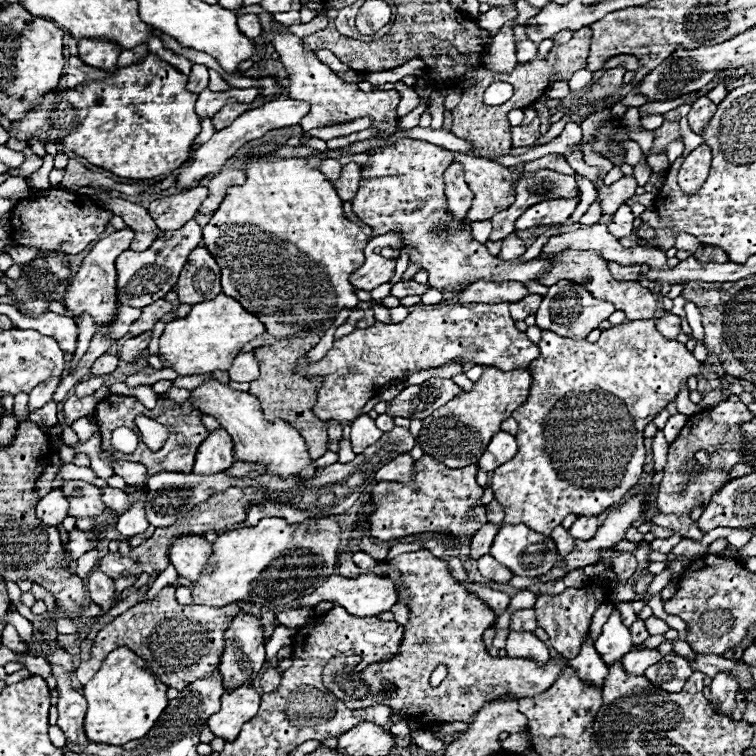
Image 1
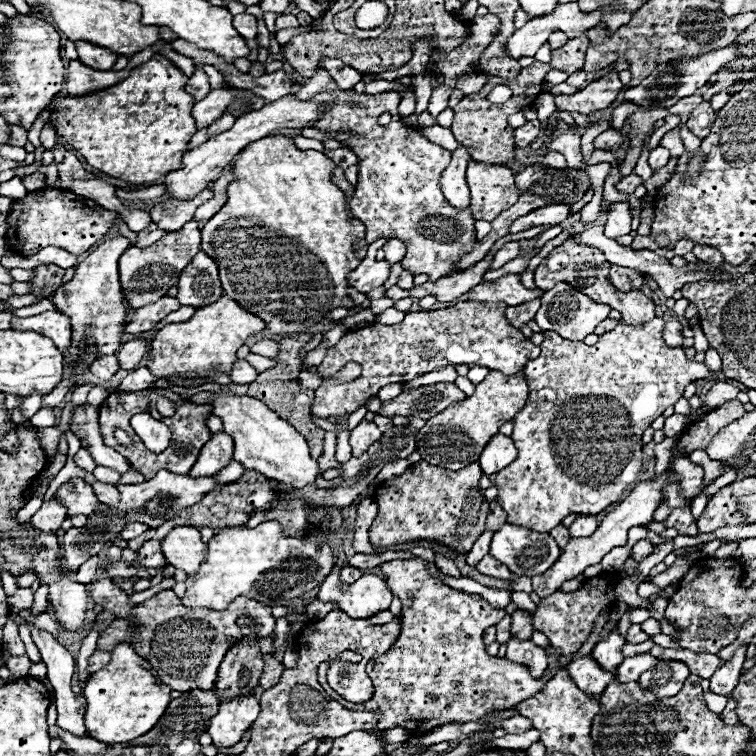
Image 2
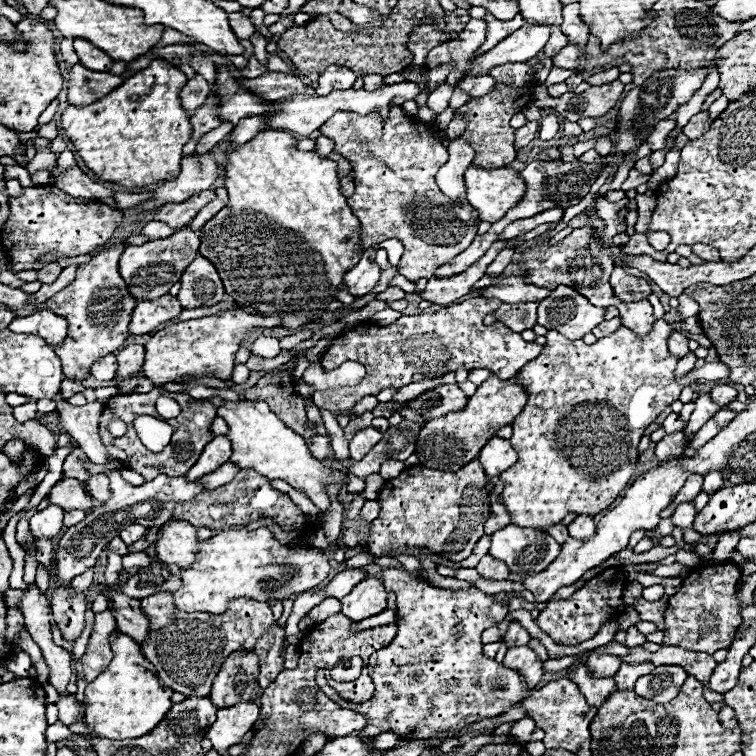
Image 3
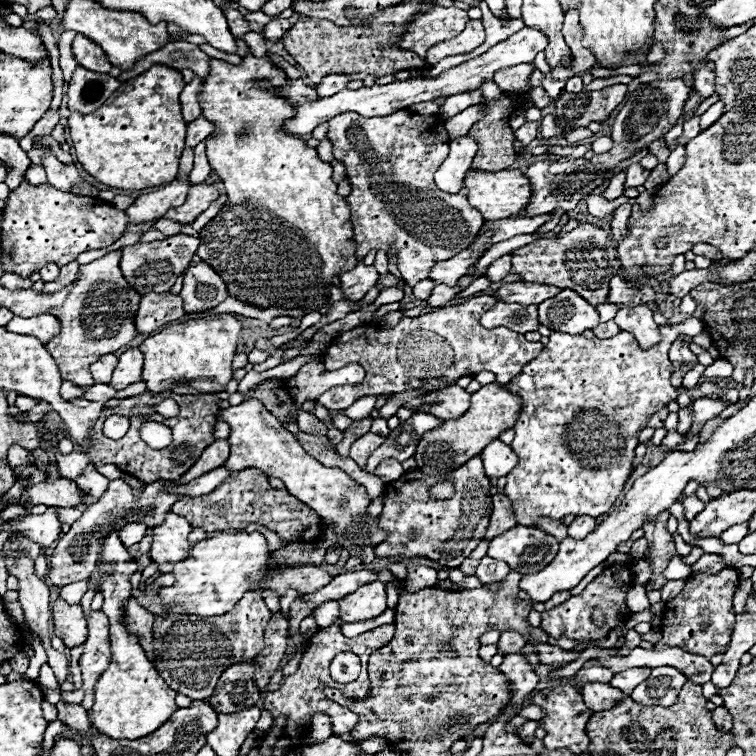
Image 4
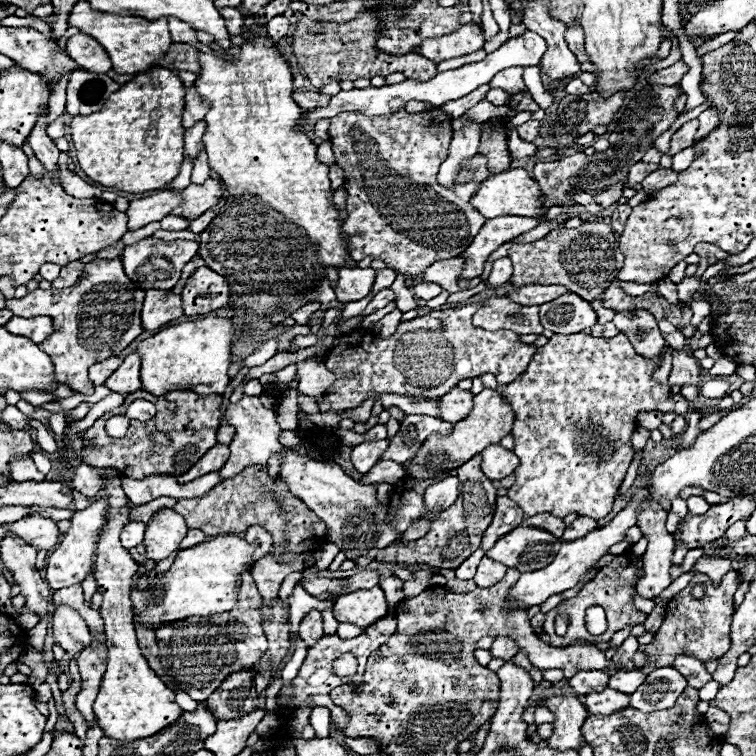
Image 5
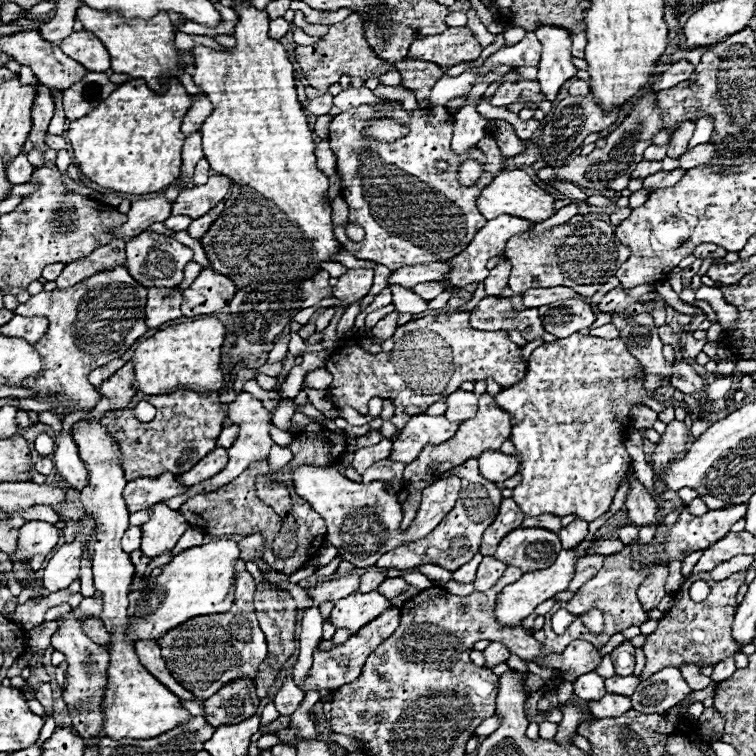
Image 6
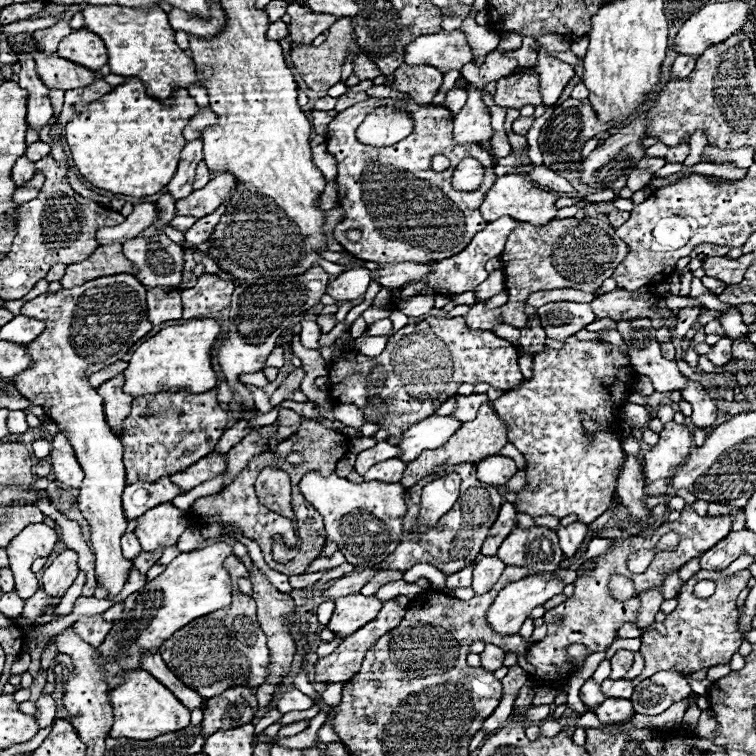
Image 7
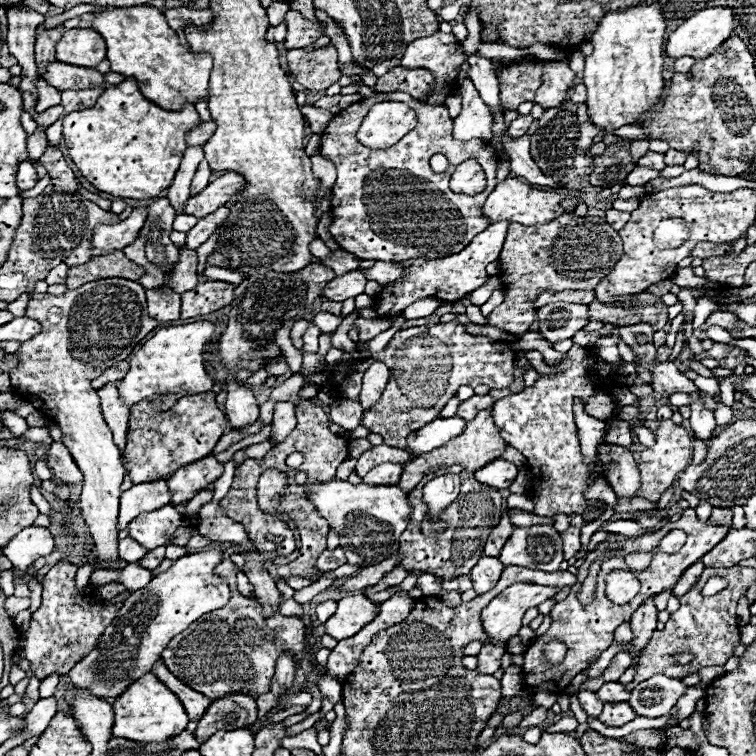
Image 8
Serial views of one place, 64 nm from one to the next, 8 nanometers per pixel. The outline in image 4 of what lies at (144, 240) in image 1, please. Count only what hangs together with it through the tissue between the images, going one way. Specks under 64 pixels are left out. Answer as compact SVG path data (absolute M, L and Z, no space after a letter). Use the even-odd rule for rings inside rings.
M164 218L156 220L154 226L152 226L152 230L160 230L160 232L164 232L168 236L174 236L174 234L182 232L182 228L184 228L184 224L176 224L174 220L164 220Z

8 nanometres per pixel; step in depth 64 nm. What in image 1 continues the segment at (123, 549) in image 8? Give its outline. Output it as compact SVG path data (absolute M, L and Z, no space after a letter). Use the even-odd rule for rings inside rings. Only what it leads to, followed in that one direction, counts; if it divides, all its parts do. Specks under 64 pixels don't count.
M134 504L128 512L124 512L118 518L118 524L116 524L116 528L120 530L120 534L124 538L132 538L136 534L142 534L148 526L150 524L146 520L146 512L144 512L144 506L142 504Z

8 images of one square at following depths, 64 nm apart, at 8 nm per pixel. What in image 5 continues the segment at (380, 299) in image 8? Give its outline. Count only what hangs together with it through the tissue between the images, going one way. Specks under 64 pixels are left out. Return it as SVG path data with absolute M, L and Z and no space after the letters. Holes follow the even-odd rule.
M498 216L498 218L486 220L486 224L476 234L472 244L460 254L460 256L464 256L464 272L460 272L458 282L480 278L488 256L496 248L500 248L504 242L510 242L524 232L530 232L538 224L540 224L540 220L524 218L524 216Z

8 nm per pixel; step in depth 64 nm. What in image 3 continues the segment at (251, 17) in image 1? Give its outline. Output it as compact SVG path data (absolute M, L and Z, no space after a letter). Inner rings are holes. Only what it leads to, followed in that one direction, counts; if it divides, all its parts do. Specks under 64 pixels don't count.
M240 12L228 14L228 20L230 20L230 26L232 26L232 30L234 30L234 34L238 38L250 38L256 32L254 26L252 26L252 20L246 18L246 16L242 16Z

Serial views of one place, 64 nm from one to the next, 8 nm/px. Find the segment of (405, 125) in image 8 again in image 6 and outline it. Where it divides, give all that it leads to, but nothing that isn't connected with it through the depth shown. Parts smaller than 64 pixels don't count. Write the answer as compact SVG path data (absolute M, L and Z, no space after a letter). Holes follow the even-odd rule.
M380 118L380 120L370 120L362 132L362 136L368 136L372 140L380 140L380 142L392 142L392 140L400 140L400 136L406 136L408 128L396 120L388 120L388 118Z

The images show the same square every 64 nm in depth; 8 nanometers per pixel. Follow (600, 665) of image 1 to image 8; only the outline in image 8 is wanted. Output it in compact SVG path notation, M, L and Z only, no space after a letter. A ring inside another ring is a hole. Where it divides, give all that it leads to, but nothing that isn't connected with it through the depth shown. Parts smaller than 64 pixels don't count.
M618 702L618 704L604 704L604 710L600 714L600 722L606 726L624 726L636 718L636 712L632 712L628 702Z

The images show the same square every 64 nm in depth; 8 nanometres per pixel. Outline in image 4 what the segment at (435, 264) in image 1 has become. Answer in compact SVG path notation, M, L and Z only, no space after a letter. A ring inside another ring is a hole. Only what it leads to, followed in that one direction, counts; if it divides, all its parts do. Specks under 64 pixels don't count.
M408 110L394 112L392 116L380 118L362 118L356 112L342 112L332 122L328 122L328 140L334 144L334 158L346 166L348 182L352 184L352 192L346 198L350 206L350 220L356 240L356 256L362 260L370 250L384 250L390 254L394 248L398 256L398 270L406 286L414 286L420 280L428 278L430 268L440 262L456 256L460 250L468 248L472 240L460 240L460 228L482 228L482 216L472 208L466 198L468 190L462 188L456 194L440 192L434 184L436 168L448 156L448 132L444 128L444 118L440 114L420 116Z

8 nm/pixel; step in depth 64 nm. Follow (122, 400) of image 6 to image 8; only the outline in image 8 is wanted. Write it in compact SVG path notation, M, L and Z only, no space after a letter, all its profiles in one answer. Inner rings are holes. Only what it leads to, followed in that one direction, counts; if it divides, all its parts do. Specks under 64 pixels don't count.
M108 384L108 386L100 388L98 396L100 396L100 410L102 410L102 416L104 416L104 422L112 430L112 436L116 440L116 446L120 448L120 454L124 454L130 410L118 398L116 384Z

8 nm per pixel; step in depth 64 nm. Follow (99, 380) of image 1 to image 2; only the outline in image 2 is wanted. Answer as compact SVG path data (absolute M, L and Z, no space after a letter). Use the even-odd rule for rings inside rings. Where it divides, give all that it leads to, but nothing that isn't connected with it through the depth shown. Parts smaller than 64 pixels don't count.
M86 384L86 385L81 385L77 386L74 392L71 395L71 402L76 405L76 406L81 406L86 403L86 398L88 395L88 391L93 388L93 384Z

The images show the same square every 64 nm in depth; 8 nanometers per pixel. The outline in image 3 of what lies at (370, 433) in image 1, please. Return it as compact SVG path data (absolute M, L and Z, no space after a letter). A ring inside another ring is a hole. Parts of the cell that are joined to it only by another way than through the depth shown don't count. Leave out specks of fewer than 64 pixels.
M366 428L366 430L358 432L354 436L354 440L350 442L350 458L362 460L372 450L372 444L378 444L380 440L382 440L382 432L374 430L374 428Z

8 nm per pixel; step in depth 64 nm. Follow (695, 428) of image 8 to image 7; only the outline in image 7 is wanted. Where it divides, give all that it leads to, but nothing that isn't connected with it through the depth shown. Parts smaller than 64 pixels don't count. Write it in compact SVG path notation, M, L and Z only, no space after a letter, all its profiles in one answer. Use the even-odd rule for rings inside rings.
M688 380L688 386L682 390L682 396L694 408L694 414L690 416L692 424L696 428L702 428L702 430L712 428L714 422L716 422L716 406L710 400L710 396L702 390L702 386L692 382L692 380Z

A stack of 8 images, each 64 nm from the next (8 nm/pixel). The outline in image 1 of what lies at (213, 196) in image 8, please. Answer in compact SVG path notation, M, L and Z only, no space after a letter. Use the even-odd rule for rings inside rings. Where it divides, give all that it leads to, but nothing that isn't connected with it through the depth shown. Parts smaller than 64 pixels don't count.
M198 186L182 194L174 194L162 200L154 200L148 206L150 216L154 218L160 230L178 230L182 224L192 220L200 208L200 204L208 198L208 188Z

